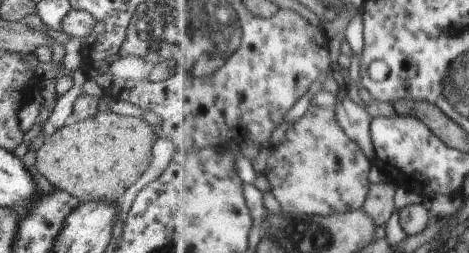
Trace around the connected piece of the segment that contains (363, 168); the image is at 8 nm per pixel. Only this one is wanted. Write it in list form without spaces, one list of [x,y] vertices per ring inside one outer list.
[[[311,105],[287,130],[285,140],[268,160],[267,174],[284,212],[326,217],[365,208],[373,164],[358,141],[342,128],[335,110]]]

